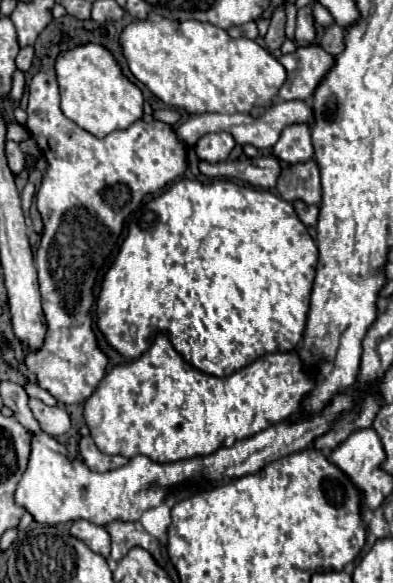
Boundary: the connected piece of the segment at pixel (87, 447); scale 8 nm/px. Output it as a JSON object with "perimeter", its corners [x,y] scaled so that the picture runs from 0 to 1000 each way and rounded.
{"perimeter":[[[232,748],[206,751],[206,758],[201,758],[201,779],[206,779],[211,796],[226,806],[237,806],[237,810],[277,810],[277,806],[293,806],[293,803],[318,799],[328,792],[313,782],[277,782],[277,779],[252,775],[252,768],[242,765]]]}

